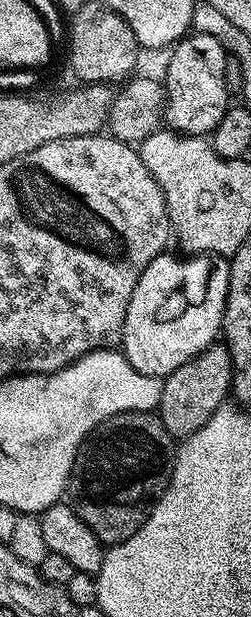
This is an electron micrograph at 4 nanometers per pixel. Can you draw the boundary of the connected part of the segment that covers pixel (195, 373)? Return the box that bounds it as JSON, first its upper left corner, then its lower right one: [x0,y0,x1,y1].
[159,343,233,439]

